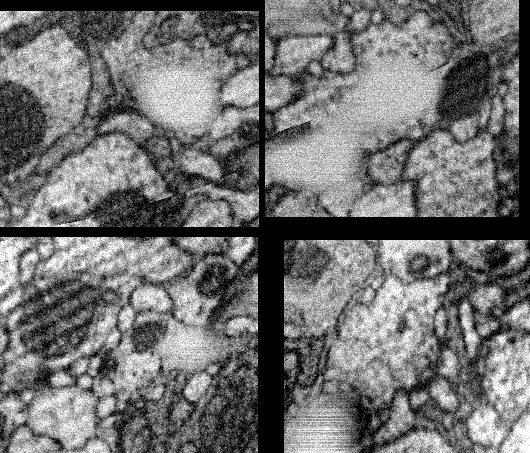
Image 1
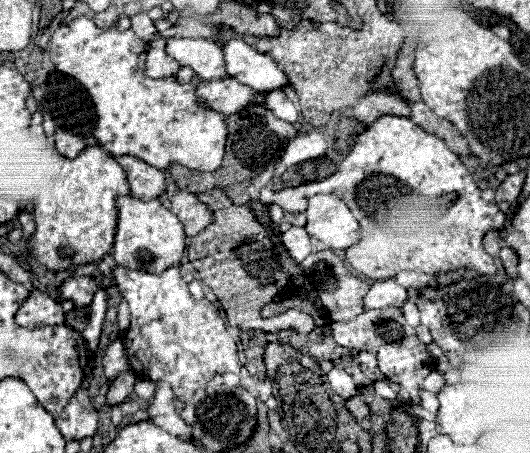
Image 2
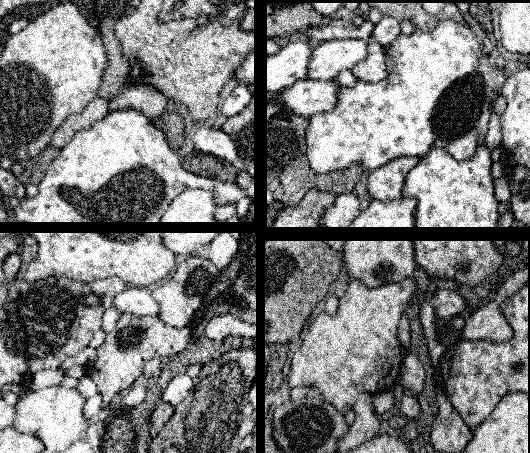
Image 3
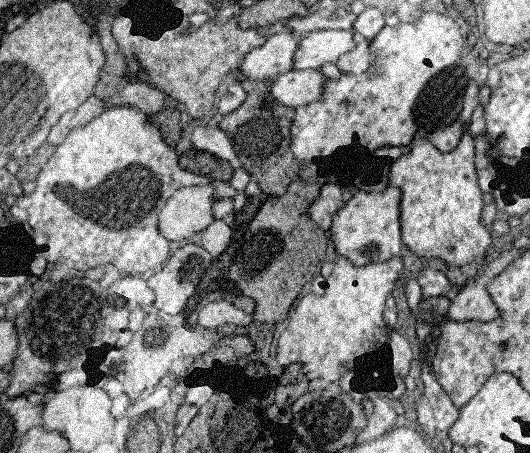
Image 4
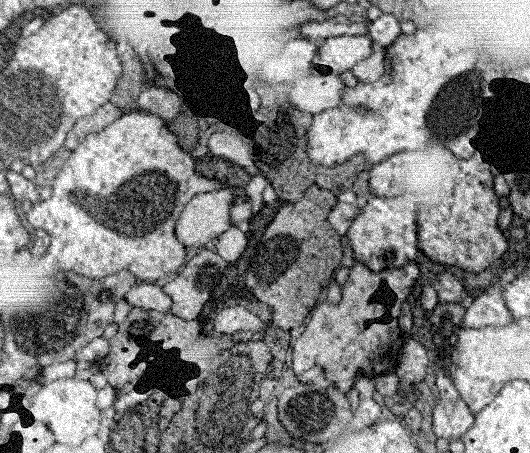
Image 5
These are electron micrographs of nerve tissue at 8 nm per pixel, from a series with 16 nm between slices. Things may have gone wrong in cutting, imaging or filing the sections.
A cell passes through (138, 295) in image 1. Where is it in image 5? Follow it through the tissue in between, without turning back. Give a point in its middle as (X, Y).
(150, 297)

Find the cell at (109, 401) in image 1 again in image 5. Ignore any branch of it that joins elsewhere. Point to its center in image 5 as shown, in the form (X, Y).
(109, 394)

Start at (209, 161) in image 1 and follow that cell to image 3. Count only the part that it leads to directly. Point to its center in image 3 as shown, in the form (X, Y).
(212, 140)

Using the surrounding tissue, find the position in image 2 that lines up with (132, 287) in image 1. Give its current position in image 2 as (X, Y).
(405, 283)

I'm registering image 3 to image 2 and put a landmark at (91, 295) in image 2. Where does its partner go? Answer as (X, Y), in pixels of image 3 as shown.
(436, 309)

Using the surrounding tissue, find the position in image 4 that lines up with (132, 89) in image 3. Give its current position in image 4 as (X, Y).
(127, 88)

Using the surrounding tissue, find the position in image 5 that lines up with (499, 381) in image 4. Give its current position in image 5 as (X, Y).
(515, 387)

